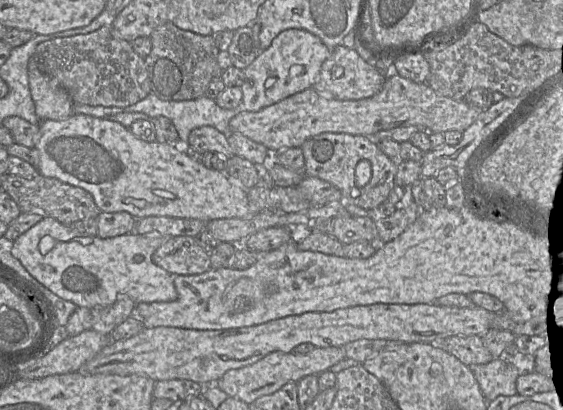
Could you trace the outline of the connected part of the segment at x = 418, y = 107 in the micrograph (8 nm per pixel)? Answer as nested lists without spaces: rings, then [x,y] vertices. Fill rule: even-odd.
[[[390,73],[383,87],[372,97],[359,100],[339,100],[331,95],[322,95],[314,88],[308,88],[256,112],[238,110],[238,113],[230,120],[229,128],[230,132],[238,132],[264,145],[271,154],[274,154],[283,149],[301,147],[307,139],[321,133],[347,133],[373,137],[381,130],[411,125],[429,133],[450,130],[463,132],[482,111],[480,108],[469,105],[465,100],[454,100],[436,93],[427,83],[415,83],[398,74]]]

